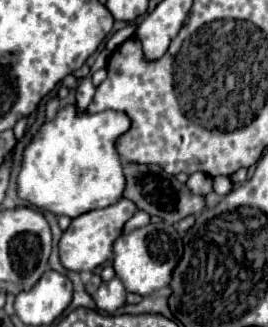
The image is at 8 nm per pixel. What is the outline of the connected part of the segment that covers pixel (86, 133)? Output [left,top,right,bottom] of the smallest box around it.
[17,104,131,218]

